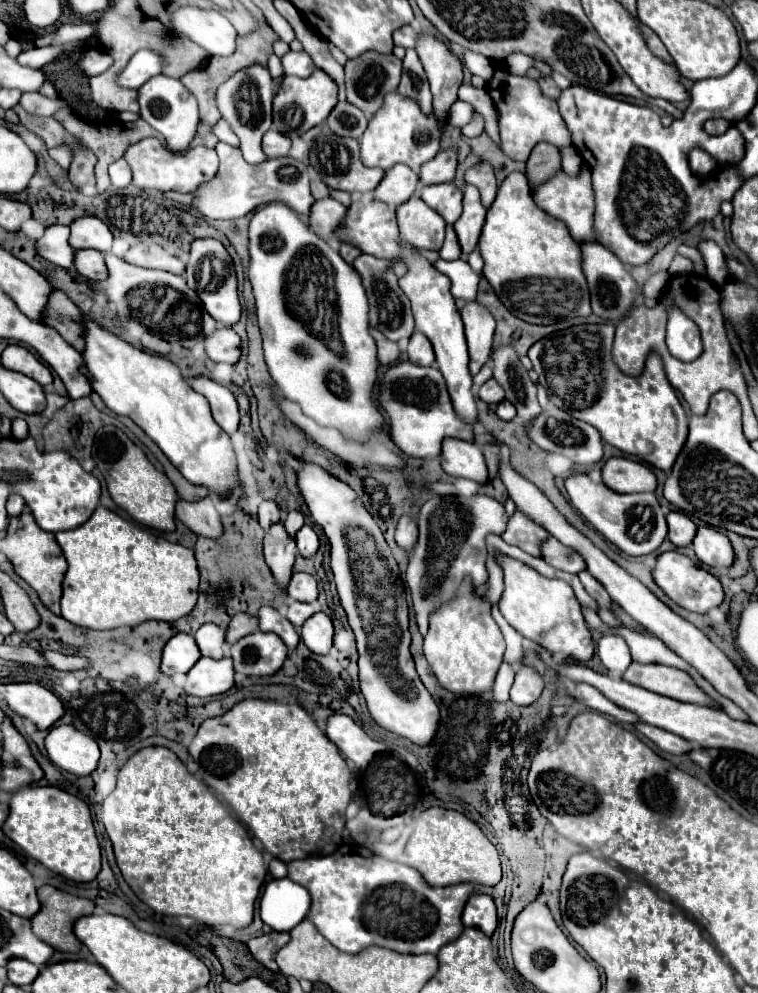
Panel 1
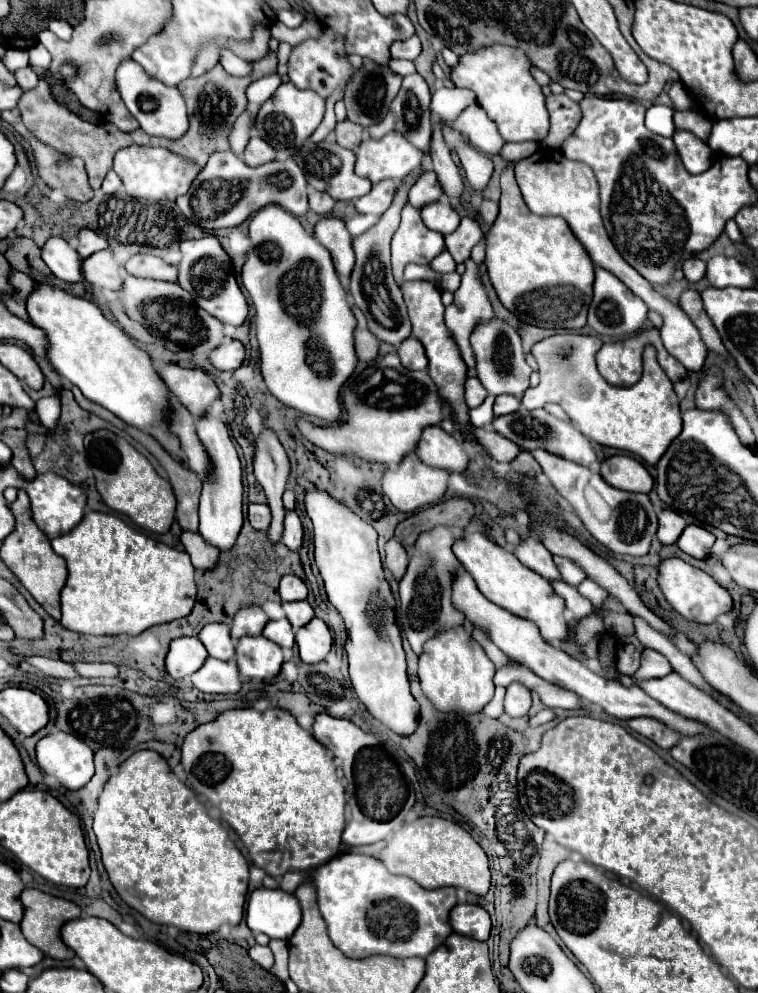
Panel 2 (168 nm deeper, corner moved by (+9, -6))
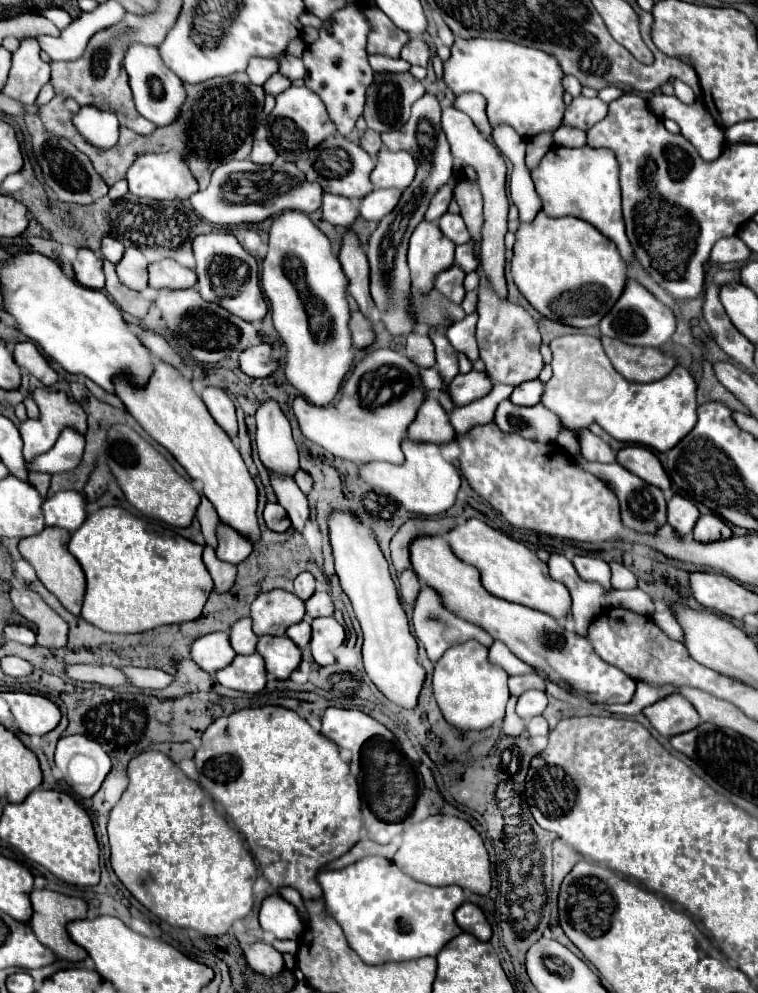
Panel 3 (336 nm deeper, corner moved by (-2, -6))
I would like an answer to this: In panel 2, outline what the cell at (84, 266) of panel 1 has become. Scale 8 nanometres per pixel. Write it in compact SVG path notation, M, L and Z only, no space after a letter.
M111 250L95 252L95 256L89 256L83 260L83 274L85 280L107 290L121 290L123 286L123 268L113 258Z

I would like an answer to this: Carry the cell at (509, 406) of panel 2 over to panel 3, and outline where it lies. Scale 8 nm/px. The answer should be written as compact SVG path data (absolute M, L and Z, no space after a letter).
M530 380L526 384L520 384L514 388L512 396L510 396L510 402L516 404L516 406L534 406L540 402L540 396L544 392L544 386L540 380Z

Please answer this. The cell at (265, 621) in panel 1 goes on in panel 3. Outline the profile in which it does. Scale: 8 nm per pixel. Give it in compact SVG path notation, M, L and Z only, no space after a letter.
M306 620L298 622L298 624L292 624L288 630L286 630L286 636L298 646L298 648L304 648L308 642L310 642L310 624Z

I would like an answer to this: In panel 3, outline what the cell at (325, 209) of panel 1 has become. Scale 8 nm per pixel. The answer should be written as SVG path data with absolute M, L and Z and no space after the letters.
M346 230L344 238L342 238L338 260L350 282L348 292L354 296L354 300L358 302L364 316L370 318L374 302L370 300L370 292L368 292L368 260L366 260L364 246L360 244L358 236L352 230Z

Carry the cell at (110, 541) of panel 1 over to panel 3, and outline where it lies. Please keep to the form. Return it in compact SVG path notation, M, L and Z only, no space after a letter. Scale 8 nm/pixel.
M120 506L98 508L88 514L86 522L72 534L68 542L70 554L80 562L86 574L86 594L82 604L82 618L112 634L146 632L164 624L182 624L198 618L212 592L212 580L202 562L202 546L178 536L174 530L156 522L148 522L130 514Z

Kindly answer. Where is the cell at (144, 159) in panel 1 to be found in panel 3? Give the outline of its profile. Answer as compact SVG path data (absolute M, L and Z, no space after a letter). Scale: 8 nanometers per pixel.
M174 150L162 152L162 154L138 156L134 160L134 164L128 168L126 180L128 180L128 188L132 194L152 200L182 200L182 198L188 198L190 194L198 192L198 182L192 176L186 160Z

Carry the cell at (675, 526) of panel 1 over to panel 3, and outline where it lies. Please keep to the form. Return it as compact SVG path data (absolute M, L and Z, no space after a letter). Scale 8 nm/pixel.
M678 494L672 496L668 502L668 524L672 526L672 530L678 532L678 536L686 536L692 532L696 522L698 522L698 508Z

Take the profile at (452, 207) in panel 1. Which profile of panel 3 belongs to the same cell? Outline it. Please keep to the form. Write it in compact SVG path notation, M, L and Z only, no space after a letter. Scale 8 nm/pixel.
M446 212L440 220L438 220L440 230L446 234L446 238L450 238L454 244L464 244L470 240L470 232L462 220L460 214L450 214Z

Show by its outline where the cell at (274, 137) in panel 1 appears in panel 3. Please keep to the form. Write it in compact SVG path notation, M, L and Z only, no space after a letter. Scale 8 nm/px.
M256 140L256 142L254 142L252 154L250 154L250 160L252 160L254 164L272 164L276 158L278 158L278 154L276 154L276 150L270 146L268 140Z

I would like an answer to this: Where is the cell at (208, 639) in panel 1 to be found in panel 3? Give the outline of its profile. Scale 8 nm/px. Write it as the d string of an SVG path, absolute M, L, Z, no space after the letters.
M240 618L230 626L230 646L234 648L236 654L252 654L256 648L258 638L252 632L252 622L250 618Z

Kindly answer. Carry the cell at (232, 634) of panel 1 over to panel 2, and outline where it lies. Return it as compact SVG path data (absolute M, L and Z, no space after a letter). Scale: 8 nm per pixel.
M247 606L241 608L231 624L231 636L233 640L239 640L243 636L261 636L265 624L269 622L269 616L265 614L265 610L261 606Z

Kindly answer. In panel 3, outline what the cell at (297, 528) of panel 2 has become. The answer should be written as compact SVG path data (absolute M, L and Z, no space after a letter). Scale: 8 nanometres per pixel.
M270 474L270 478L272 478L272 488L278 496L280 506L288 512L288 516L292 520L292 528L296 532L302 532L304 524L310 516L306 496L294 484L294 478L282 478L282 476L276 476L276 474Z

